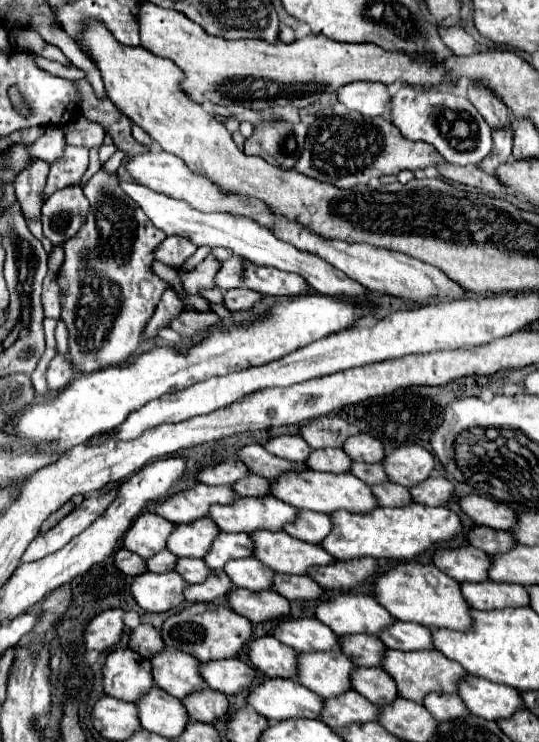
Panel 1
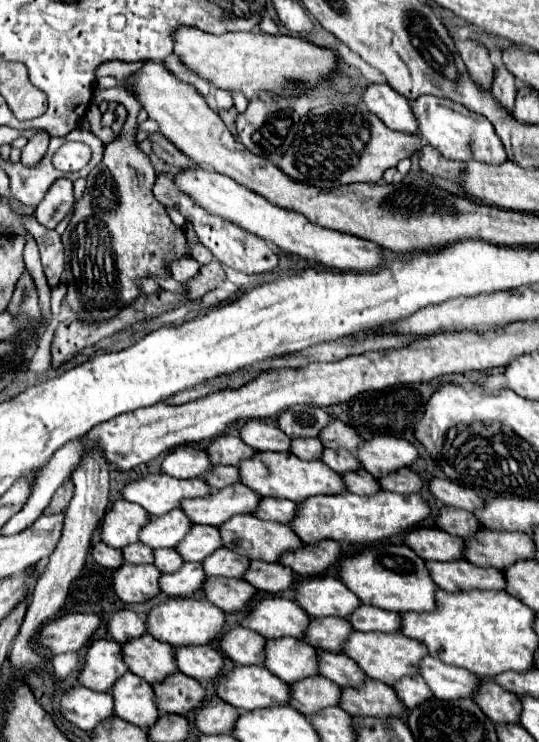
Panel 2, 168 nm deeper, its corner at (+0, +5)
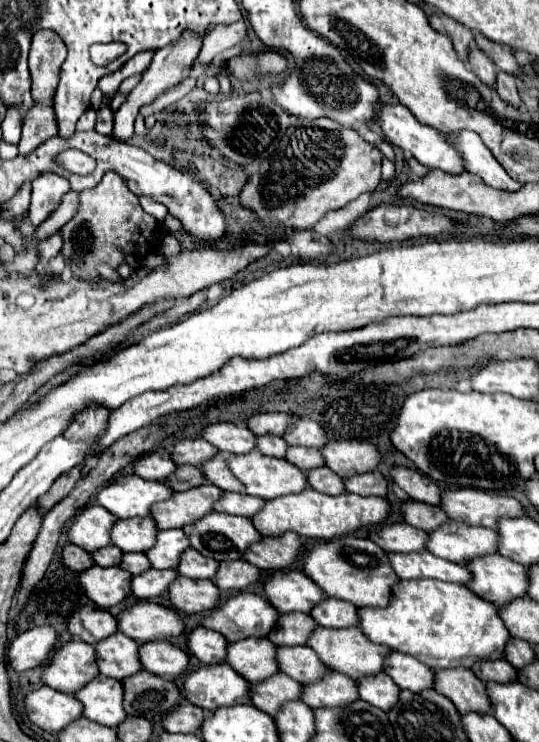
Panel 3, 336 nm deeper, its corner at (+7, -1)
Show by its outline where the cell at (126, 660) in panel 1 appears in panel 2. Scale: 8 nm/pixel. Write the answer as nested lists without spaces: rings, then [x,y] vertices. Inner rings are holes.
[[[93,640],[79,672],[79,684],[89,690],[109,692],[125,672],[127,666],[121,656],[121,646],[115,640]]]

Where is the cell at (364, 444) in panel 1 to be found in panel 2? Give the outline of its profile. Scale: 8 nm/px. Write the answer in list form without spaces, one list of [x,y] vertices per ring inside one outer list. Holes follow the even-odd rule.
[[[331,420],[331,424],[327,424],[323,428],[323,432],[319,432],[317,436],[327,448],[347,448],[347,450],[355,450],[363,440],[355,434],[355,430],[339,420]]]

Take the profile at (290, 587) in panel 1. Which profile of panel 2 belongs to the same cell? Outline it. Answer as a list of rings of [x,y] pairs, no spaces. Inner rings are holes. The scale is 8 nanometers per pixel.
[[[255,560],[255,562],[249,562],[249,568],[243,574],[243,580],[253,584],[261,592],[279,594],[279,592],[283,592],[285,588],[291,586],[293,570],[279,564],[279,562],[267,564],[263,560]]]

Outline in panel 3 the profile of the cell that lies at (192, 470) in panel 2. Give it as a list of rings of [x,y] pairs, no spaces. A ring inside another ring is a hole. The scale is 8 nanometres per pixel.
[[[156,448],[154,452],[150,452],[148,456],[140,458],[134,464],[134,472],[140,478],[146,480],[154,480],[154,482],[164,482],[170,474],[176,472],[176,464],[172,460],[172,454],[164,448]]]

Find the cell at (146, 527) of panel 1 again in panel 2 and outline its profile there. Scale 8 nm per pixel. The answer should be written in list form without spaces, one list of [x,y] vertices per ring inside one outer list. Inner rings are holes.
[[[117,500],[101,520],[101,540],[113,548],[135,544],[139,542],[139,530],[145,526],[147,520],[149,514],[139,508],[139,504]]]

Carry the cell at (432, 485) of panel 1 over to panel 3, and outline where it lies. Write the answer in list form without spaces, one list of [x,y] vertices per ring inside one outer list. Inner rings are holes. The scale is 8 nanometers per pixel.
[[[376,470],[368,474],[358,474],[346,480],[346,490],[360,494],[360,496],[386,496],[388,494],[388,482],[386,478]]]

